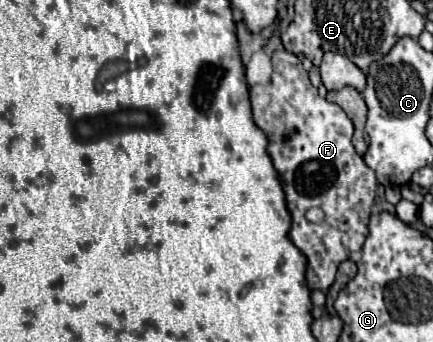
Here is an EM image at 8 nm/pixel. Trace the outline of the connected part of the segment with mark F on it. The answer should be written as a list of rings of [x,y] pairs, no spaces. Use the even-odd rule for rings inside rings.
[[[275,51],[271,57],[271,63],[273,63],[273,75],[269,83],[251,87],[253,121],[267,135],[267,141],[269,141],[267,153],[273,161],[273,167],[279,173],[279,183],[283,187],[287,209],[291,213],[289,239],[307,257],[307,271],[305,271],[307,285],[309,289],[327,291],[329,285],[335,281],[337,265],[349,259],[351,253],[359,253],[365,243],[369,215],[375,201],[375,191],[377,191],[377,181],[375,181],[375,173],[367,169],[365,161],[355,153],[351,145],[353,123],[349,121],[349,117],[343,113],[339,105],[333,105],[327,99],[319,97],[317,89],[311,85],[309,75],[303,69],[297,55],[289,51]],[[311,207],[323,209],[325,219],[321,223],[311,223],[305,219],[305,213]]]

